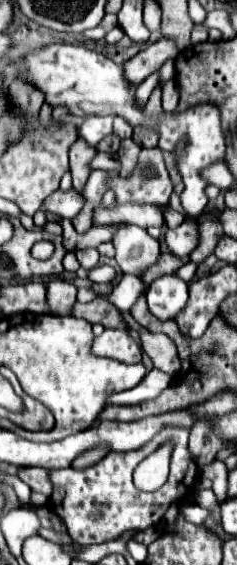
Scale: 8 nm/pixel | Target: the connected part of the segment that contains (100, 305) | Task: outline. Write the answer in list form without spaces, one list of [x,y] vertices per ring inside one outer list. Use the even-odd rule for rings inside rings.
[[[93,299],[91,303],[75,303],[71,309],[71,315],[83,317],[89,323],[101,323],[103,327],[117,327],[117,329],[127,329],[127,325],[121,319],[121,313],[107,301],[107,299]]]

